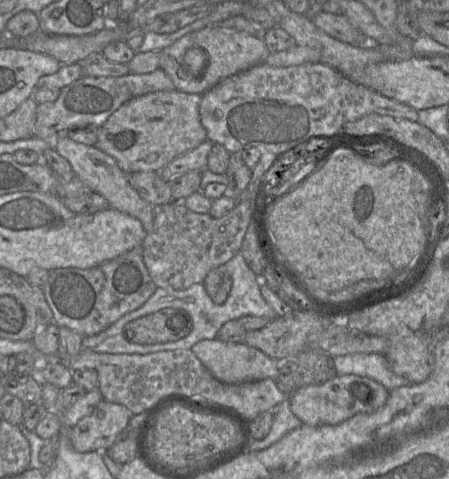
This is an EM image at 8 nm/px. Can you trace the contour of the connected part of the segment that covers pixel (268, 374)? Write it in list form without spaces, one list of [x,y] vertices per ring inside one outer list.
[[[218,339],[202,340],[196,343],[191,351],[218,381],[225,384],[255,382],[263,379],[276,379],[279,361],[270,358],[262,351],[243,342],[232,343]]]

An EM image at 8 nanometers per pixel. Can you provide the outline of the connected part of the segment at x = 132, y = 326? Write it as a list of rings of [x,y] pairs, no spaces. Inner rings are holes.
[[[164,308],[129,322],[121,334],[129,342],[153,345],[181,340],[190,334],[192,327],[188,312],[179,308]]]

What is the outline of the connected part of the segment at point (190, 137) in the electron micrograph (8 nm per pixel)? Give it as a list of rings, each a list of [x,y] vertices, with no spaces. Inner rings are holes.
[[[177,89],[132,98],[98,128],[95,147],[112,156],[126,174],[160,172],[175,158],[207,140],[207,131],[201,124],[199,115],[201,98],[201,94],[184,93]]]

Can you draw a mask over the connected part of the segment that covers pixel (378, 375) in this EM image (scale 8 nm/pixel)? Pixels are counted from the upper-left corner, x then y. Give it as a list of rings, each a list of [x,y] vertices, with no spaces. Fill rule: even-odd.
[[[356,353],[335,356],[334,365],[338,376],[355,375],[372,379],[388,390],[394,390],[410,382],[393,372],[385,355]]]

